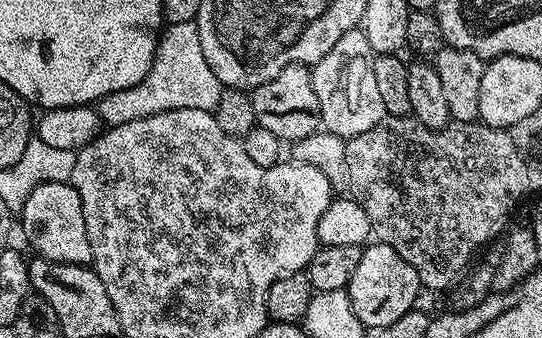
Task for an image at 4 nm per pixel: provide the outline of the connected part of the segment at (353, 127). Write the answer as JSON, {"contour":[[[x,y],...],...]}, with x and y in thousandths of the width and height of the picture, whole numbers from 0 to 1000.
{"contour":[[[653,83],[638,92],[587,189],[574,195],[576,254],[579,281],[587,281],[587,317],[590,320],[590,364],[600,385],[631,408],[659,405],[668,388],[683,388],[705,349],[712,343],[705,317],[705,293],[697,293],[697,266],[690,249],[690,160],[683,127],[675,127],[675,104],[666,86]]]}

